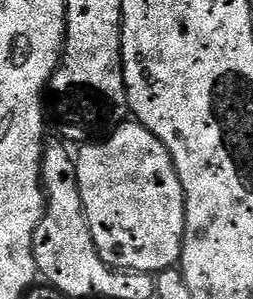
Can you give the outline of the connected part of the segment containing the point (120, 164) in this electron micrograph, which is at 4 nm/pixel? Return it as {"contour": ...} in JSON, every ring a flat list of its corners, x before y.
{"contour":[[128,120,122,126,116,126,114,130,106,135,104,142,99,142,96,146,83,146,75,154,75,167,77,168,77,184,81,192,83,207,87,213,87,219,93,232,93,240,101,260,108,268,122,270,124,272,134,272,136,274,158,276,164,270,172,269,182,259,183,256,183,233,187,228,187,200,183,196,183,185,179,179,179,173,175,171,175,162,171,159,170,152,165,148,163,141,153,132,149,132,138,122]]}

